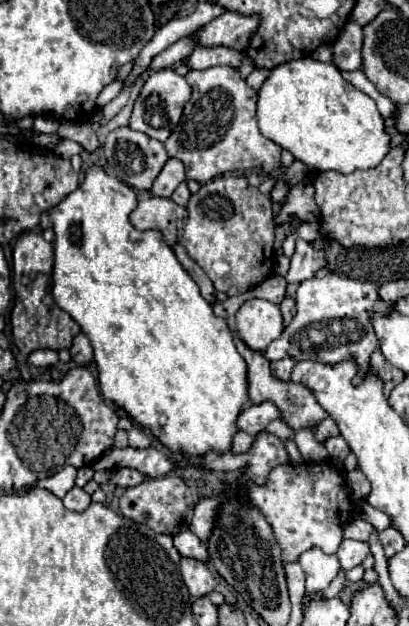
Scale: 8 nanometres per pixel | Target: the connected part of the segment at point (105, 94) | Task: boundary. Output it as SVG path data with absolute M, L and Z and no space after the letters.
M120 79L112 81L112 83L110 83L110 85L108 85L100 95L98 95L98 101L96 101L98 107L104 107L106 103L110 103L110 101L112 101L112 99L122 91L122 89L124 89L124 81L120 81Z

